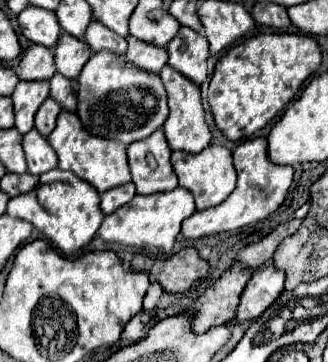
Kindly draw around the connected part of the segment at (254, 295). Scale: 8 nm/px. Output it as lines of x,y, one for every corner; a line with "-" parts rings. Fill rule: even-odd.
272,265
256,269
240,297
236,321
252,321
260,317
276,301
282,289
284,289
282,271
274,269

